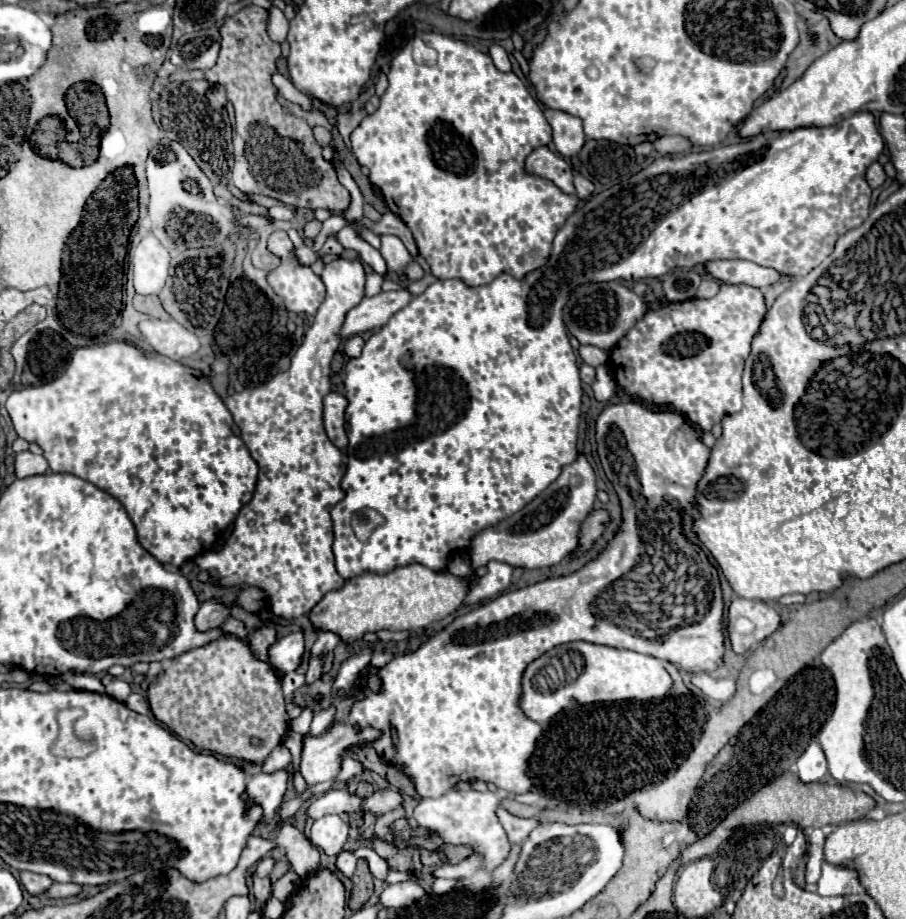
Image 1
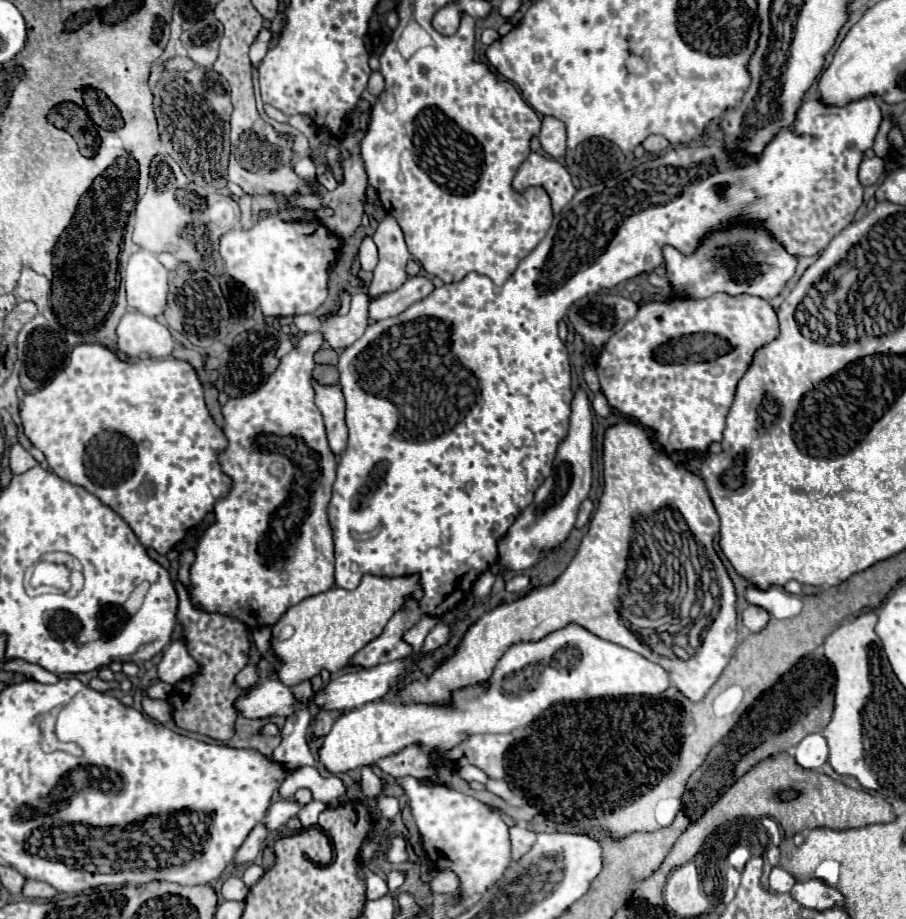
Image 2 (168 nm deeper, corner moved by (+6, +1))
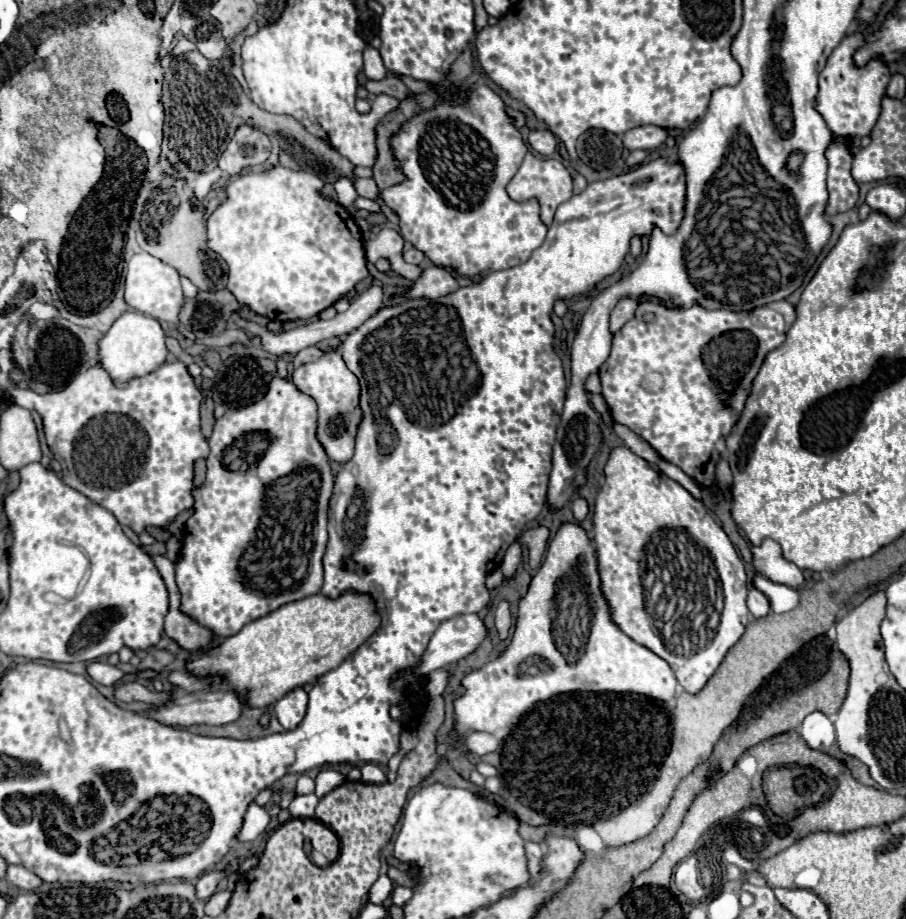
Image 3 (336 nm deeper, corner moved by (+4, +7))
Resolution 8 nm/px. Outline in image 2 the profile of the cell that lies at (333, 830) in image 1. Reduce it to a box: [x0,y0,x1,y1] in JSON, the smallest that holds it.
[298,800,326,828]

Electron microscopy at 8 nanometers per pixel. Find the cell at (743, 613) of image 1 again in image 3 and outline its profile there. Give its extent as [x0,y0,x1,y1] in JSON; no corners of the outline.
[748,588,770,618]

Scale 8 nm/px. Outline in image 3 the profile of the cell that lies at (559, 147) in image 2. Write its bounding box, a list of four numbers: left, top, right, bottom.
[528,130,558,156]

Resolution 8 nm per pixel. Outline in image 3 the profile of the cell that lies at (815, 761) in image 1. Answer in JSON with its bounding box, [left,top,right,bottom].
[798,712,836,752]

